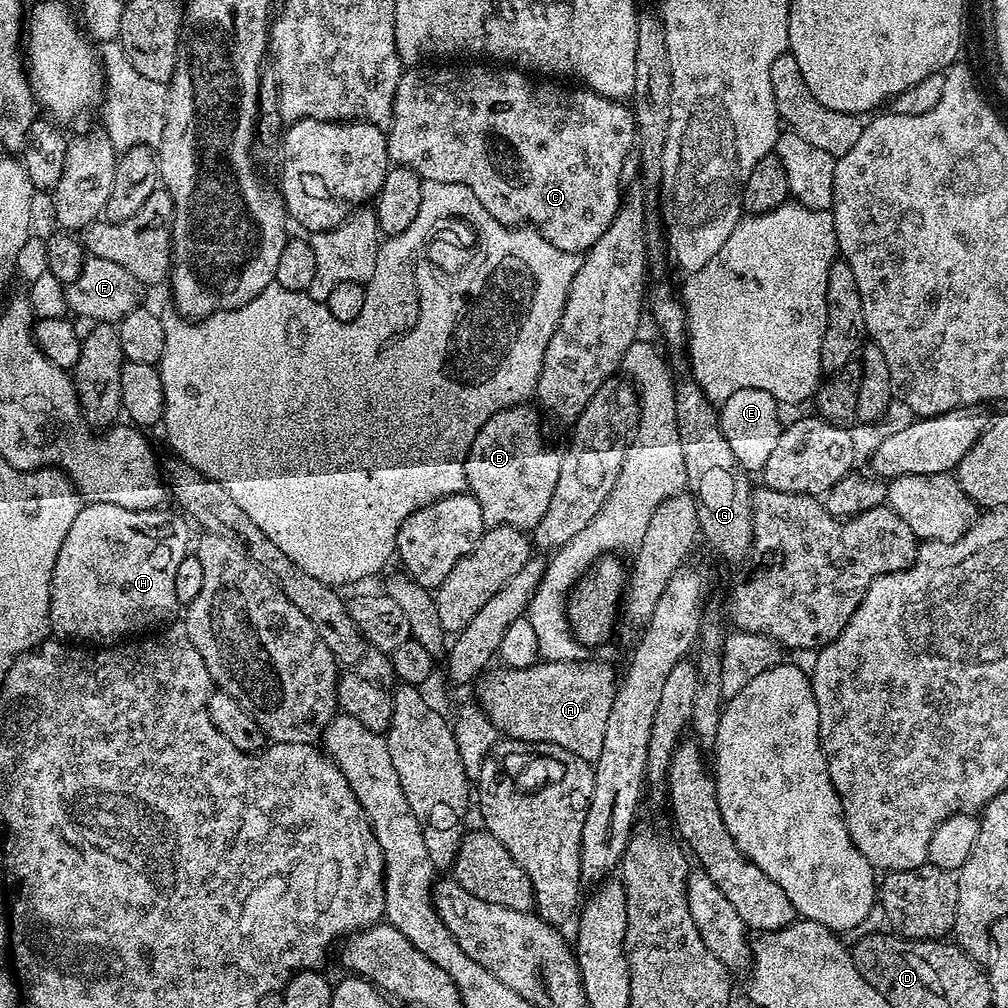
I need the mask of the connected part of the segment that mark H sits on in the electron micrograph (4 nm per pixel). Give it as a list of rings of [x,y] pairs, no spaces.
[[[85,503],[81,507],[78,518],[74,518],[70,531],[66,534],[66,539],[62,541],[62,550],[58,550],[58,562],[54,562],[52,589],[50,590],[50,622],[52,623],[51,631],[57,637],[67,638],[72,642],[83,642],[88,646],[116,646],[125,638],[136,638],[141,634],[151,633],[177,619],[178,605],[174,594],[174,573],[178,571],[182,558],[189,555],[190,552],[190,540],[188,544],[190,524],[179,511],[167,512],[166,509],[167,507],[161,506],[150,510],[126,510],[122,506],[89,503]]]

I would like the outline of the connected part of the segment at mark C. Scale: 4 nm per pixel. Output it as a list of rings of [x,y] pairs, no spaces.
[[[472,62],[469,68],[424,68],[412,66],[401,71],[398,90],[394,94],[394,110],[392,122],[387,125],[388,158],[393,165],[409,168],[420,175],[421,180],[434,182],[454,182],[474,190],[474,198],[482,202],[482,206],[495,220],[509,226],[531,226],[538,229],[542,238],[558,250],[583,254],[606,234],[608,227],[616,221],[622,203],[622,185],[624,180],[624,159],[633,155],[638,144],[636,135],[636,118],[627,103],[614,100],[610,96],[603,96],[591,92],[583,86],[563,88],[560,82],[540,82],[535,84],[531,75],[520,70],[513,70],[508,66],[485,66],[480,62]]]

